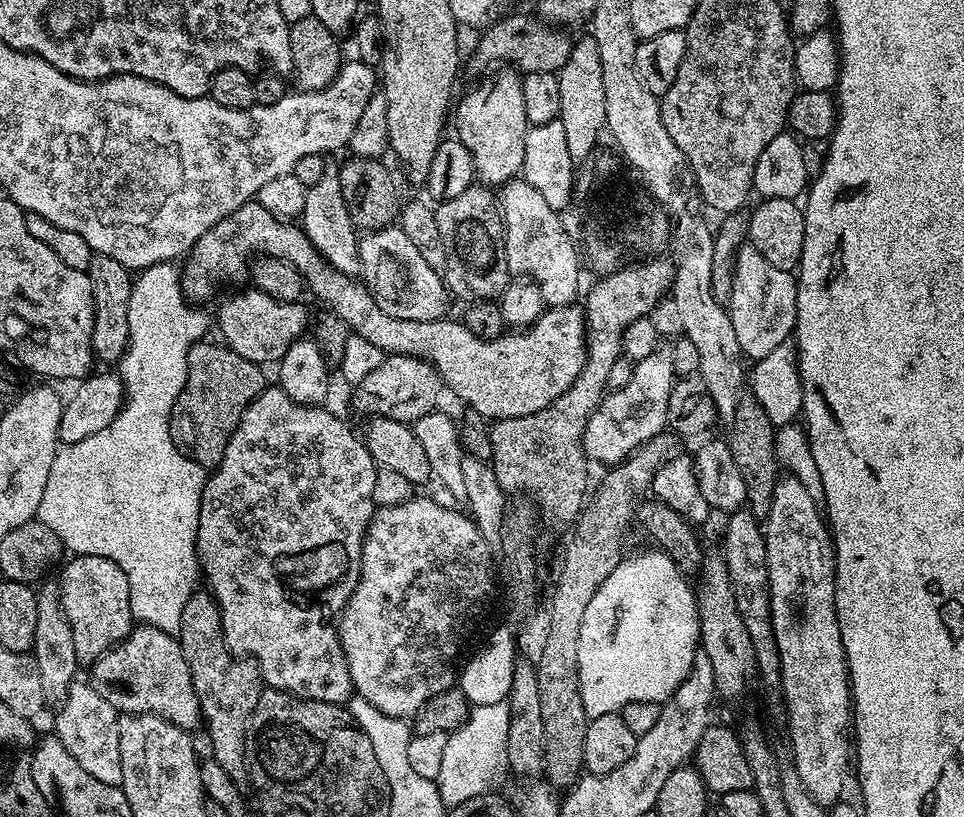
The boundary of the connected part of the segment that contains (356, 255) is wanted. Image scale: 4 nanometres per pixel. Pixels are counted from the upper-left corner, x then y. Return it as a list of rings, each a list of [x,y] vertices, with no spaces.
[[[328,162],[322,178],[317,184],[308,188],[306,206],[298,220],[310,242],[322,254],[326,263],[347,276],[361,275],[360,236],[356,224],[350,218],[350,210],[346,210],[346,198],[342,198],[340,169],[335,163]]]

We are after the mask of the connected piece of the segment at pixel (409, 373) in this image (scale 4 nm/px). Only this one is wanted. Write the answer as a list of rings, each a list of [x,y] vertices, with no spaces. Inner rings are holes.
[[[390,354],[355,387],[354,406],[365,416],[380,415],[413,424],[437,409],[443,390],[443,380],[431,363],[416,356]]]

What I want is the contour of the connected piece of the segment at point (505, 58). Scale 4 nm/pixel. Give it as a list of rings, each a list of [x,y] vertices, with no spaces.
[[[516,12],[513,16],[504,16],[500,21],[489,23],[483,29],[484,37],[476,44],[476,53],[472,56],[472,64],[476,68],[484,68],[487,64],[515,66],[521,73],[554,72],[570,58],[574,43],[563,27],[553,26],[535,15],[523,16]]]

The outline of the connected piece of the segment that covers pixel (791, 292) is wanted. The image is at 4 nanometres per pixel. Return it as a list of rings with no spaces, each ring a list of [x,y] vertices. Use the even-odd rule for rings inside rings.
[[[745,242],[737,254],[734,266],[733,298],[727,306],[728,316],[734,326],[734,334],[738,334],[738,346],[749,361],[755,362],[766,358],[770,350],[782,346],[795,333],[796,307],[798,306],[798,290],[796,289],[796,276],[786,270],[778,270],[778,266],[770,266],[762,254],[750,242]]]

